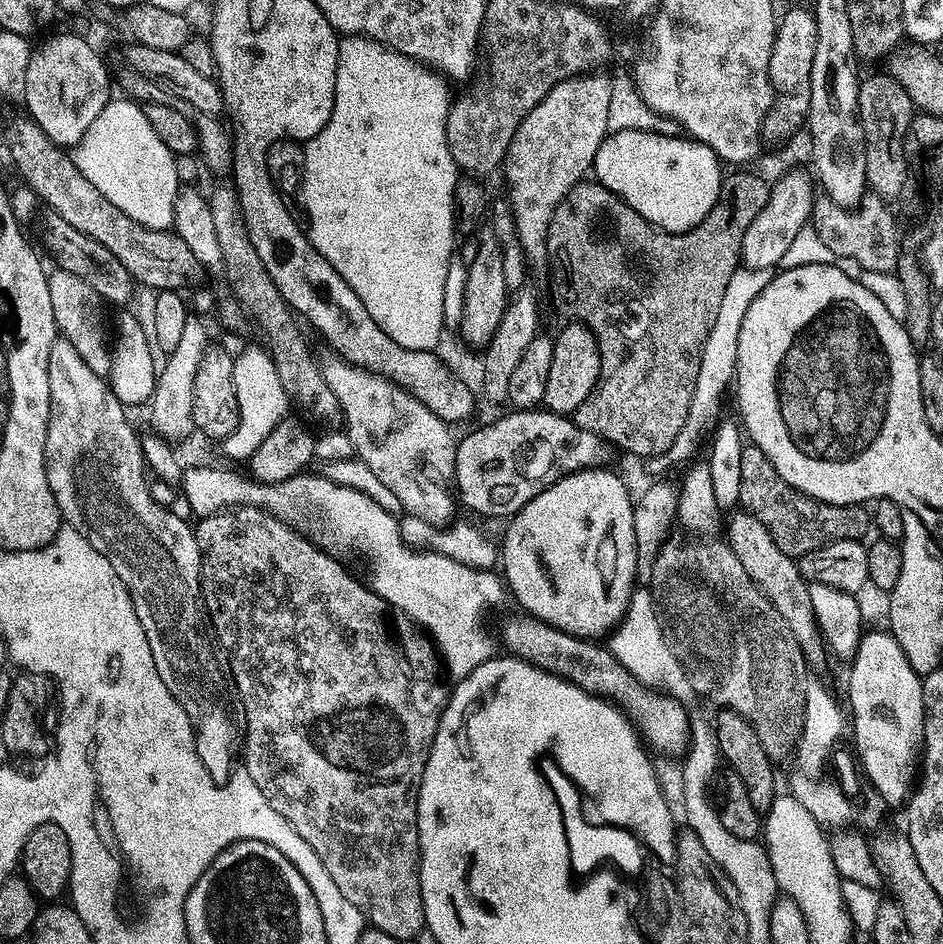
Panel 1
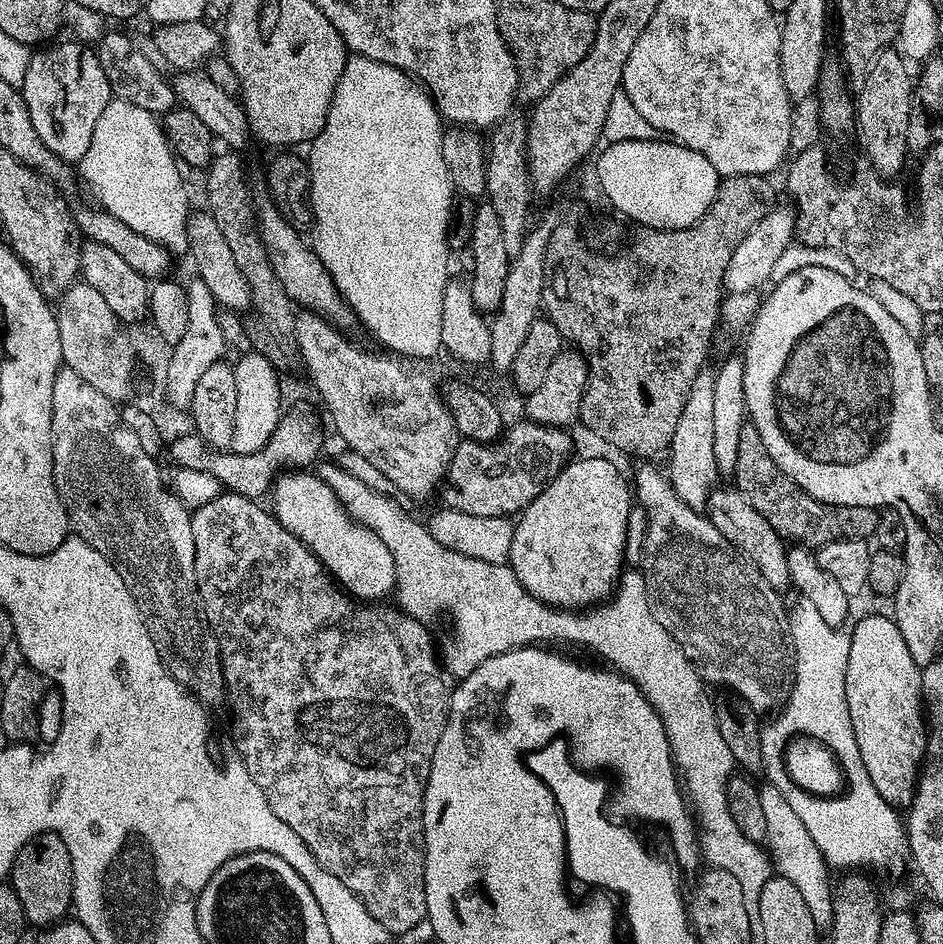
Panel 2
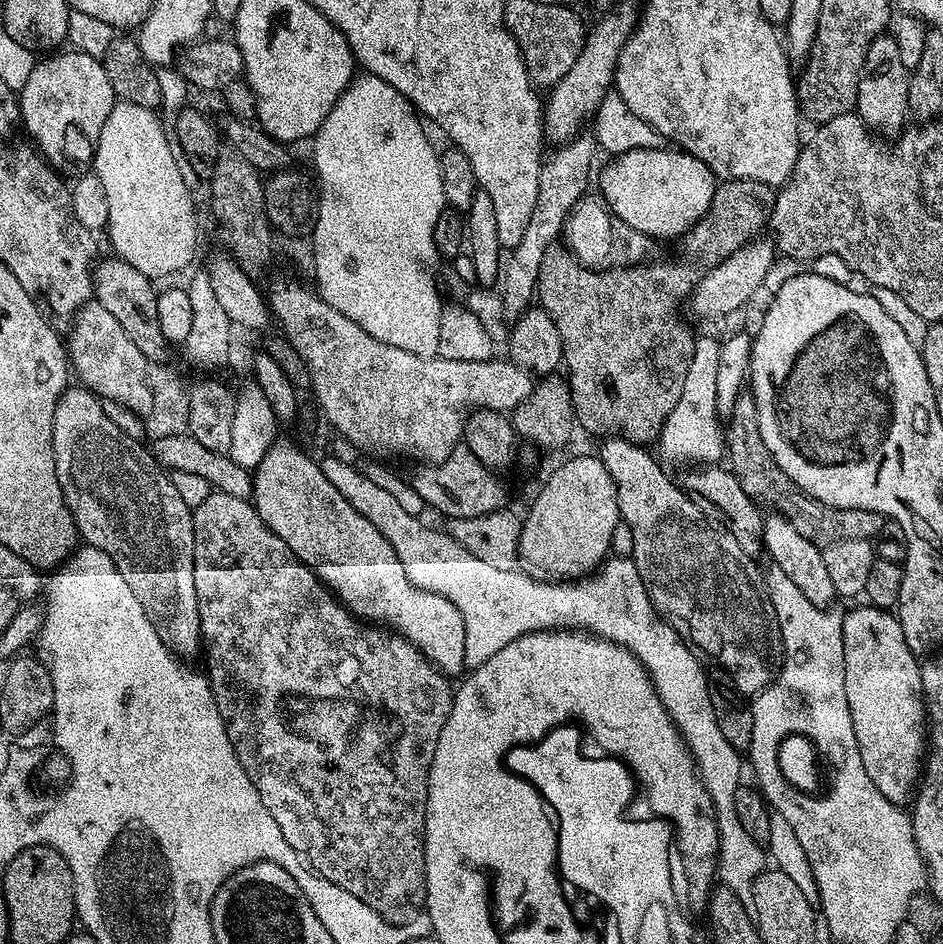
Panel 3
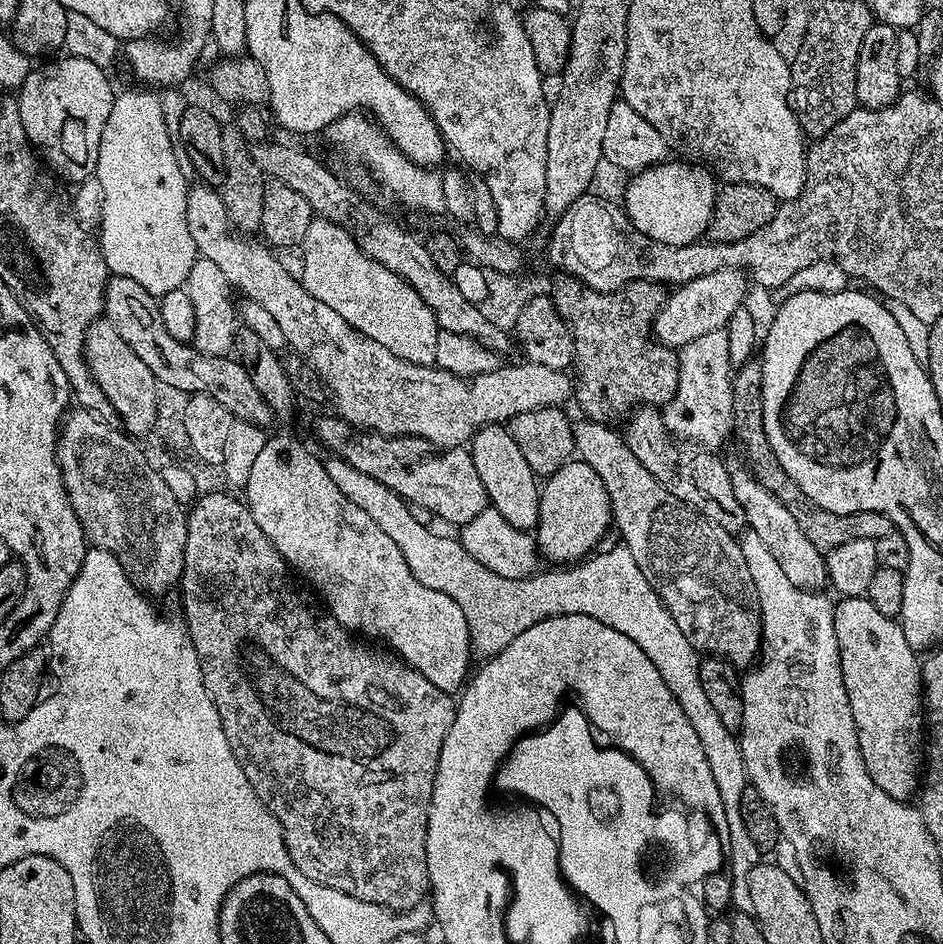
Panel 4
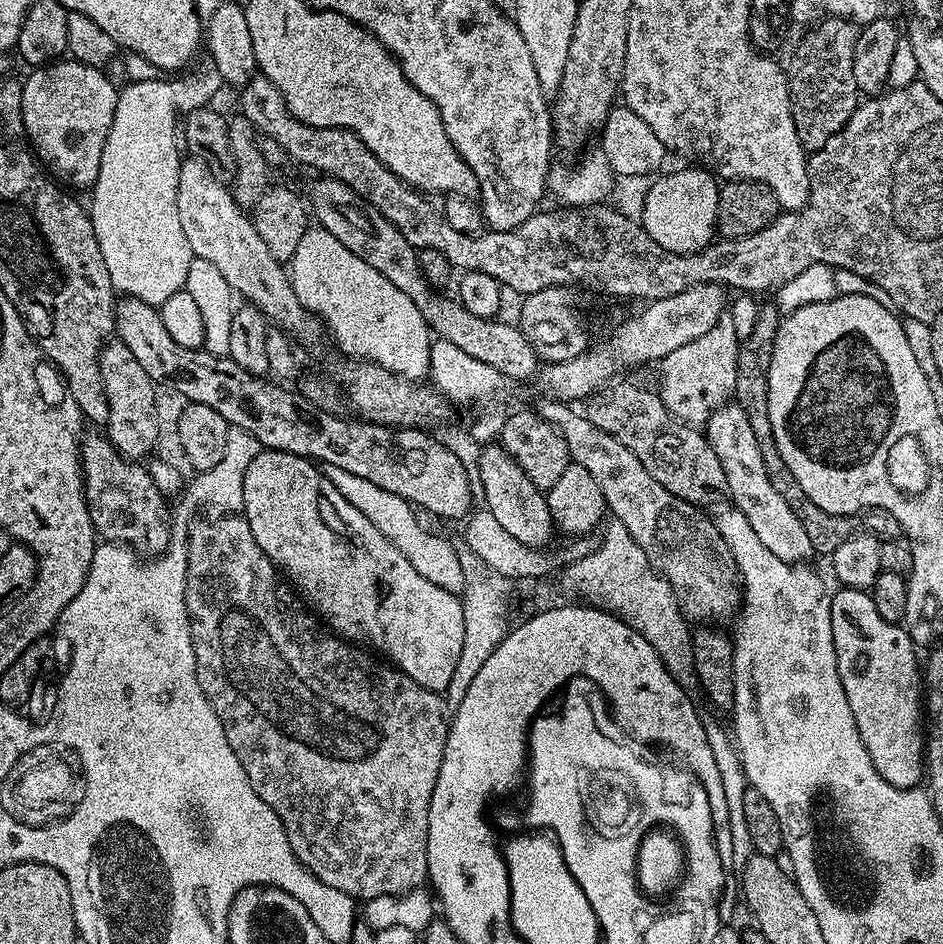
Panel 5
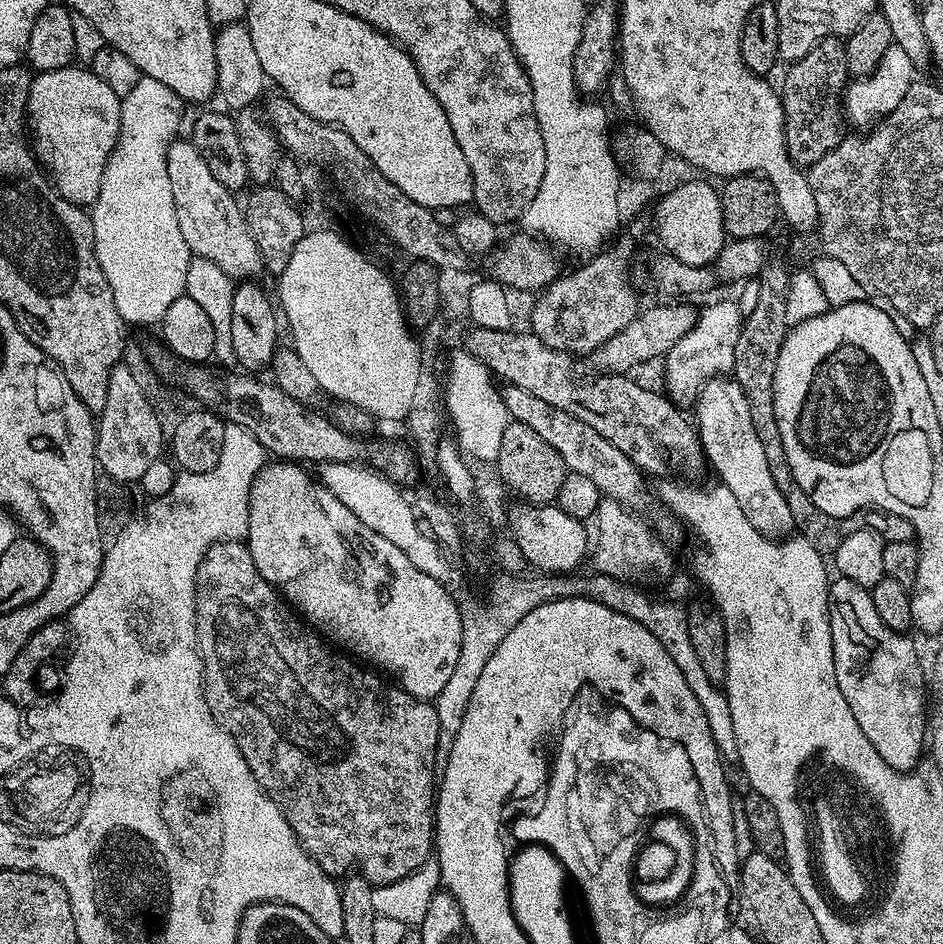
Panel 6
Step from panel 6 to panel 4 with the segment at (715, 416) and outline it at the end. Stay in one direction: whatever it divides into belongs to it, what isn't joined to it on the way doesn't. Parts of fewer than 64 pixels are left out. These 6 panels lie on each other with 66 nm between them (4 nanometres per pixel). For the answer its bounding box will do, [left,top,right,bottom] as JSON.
[728,463,829,592]

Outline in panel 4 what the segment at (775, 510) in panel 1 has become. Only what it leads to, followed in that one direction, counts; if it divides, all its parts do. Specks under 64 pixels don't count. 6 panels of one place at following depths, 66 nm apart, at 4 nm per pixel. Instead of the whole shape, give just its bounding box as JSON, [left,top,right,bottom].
[732,358,894,554]

